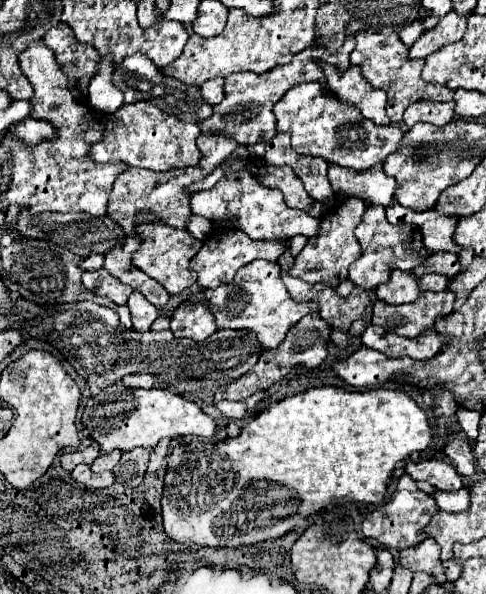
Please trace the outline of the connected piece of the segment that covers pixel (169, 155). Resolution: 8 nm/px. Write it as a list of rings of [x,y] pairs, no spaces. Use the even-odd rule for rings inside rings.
[[[138,101],[132,105],[122,105],[108,119],[108,129],[100,143],[92,145],[90,157],[94,161],[124,161],[132,167],[144,167],[150,171],[170,171],[182,167],[196,167],[200,163],[200,149],[196,147],[196,137],[200,127],[194,123],[184,123],[174,115],[164,113],[150,101]]]

